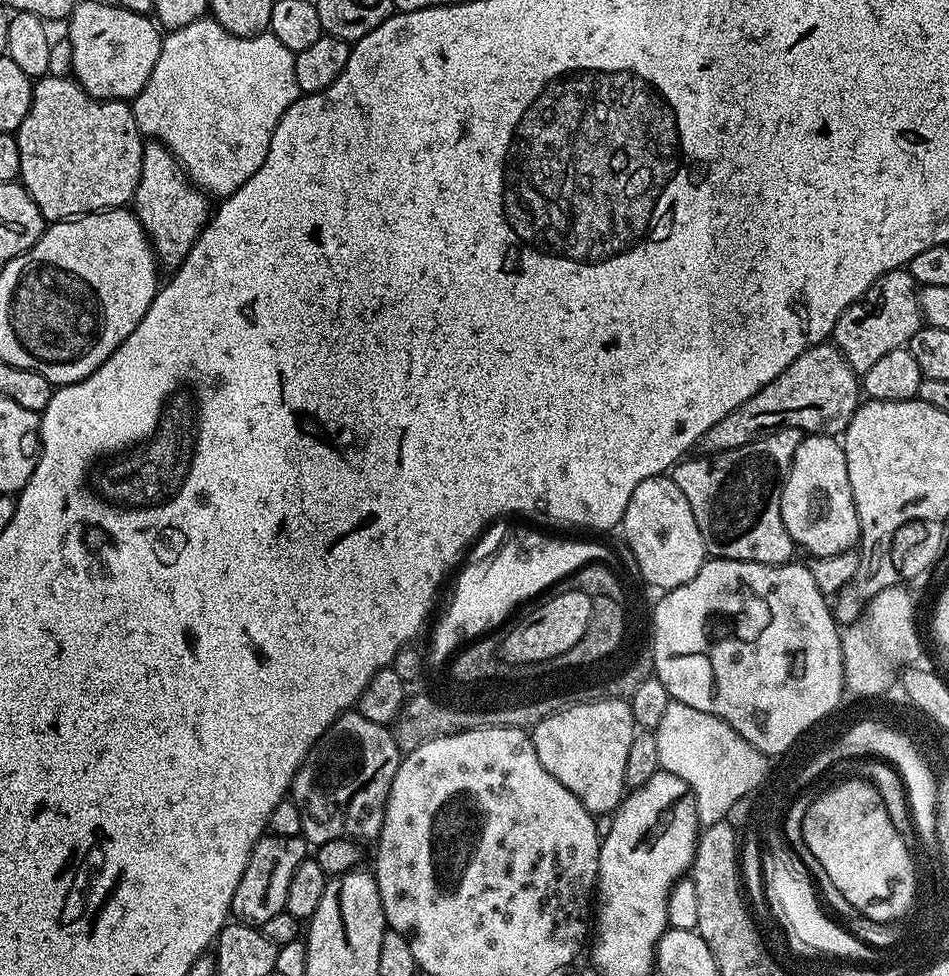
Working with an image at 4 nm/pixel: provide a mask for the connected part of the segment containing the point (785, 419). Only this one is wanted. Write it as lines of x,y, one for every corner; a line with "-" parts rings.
835,343
816,344
798,354
798,358
794,358
778,378
762,386
754,398
714,422
714,426
702,434
698,448
704,454
734,450
779,428
799,428
804,434
839,437
850,426
850,418
854,418
861,403
862,384
850,362
846,362

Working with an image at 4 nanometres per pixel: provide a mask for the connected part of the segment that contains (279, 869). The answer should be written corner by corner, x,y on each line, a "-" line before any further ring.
303,835
261,836
250,854
250,862
246,862
246,870
242,870
242,882
238,882
238,890
234,890
231,915
241,924
263,926
274,914
284,911
290,878
294,878
294,870
309,856
310,845

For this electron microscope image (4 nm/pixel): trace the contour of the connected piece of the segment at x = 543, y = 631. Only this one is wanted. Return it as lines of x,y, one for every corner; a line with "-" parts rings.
571,588
568,592
557,591
556,596
549,595
549,600
541,599
536,609
529,616
524,616
499,641
503,663
509,666
519,666
541,663
565,654
586,634
586,626
590,622
592,597

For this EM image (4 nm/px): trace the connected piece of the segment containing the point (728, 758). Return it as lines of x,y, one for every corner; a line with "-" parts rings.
669,699
654,731
660,767
686,784
696,803
696,819
701,825
725,819
741,793
752,788
763,775
764,760
760,758
760,751
714,714

